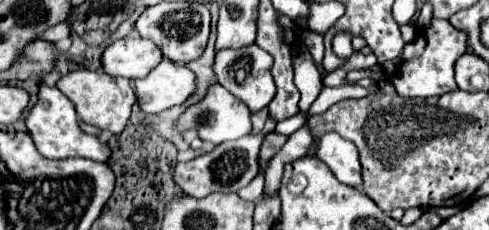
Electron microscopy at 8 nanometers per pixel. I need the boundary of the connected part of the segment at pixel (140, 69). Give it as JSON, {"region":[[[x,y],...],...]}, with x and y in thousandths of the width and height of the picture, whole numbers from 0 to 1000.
{"region":[[[258,161],[258,170],[233,178],[213,222],[209,283],[221,326],[258,335],[258,343],[290,343],[331,257],[335,239],[311,170]]]}

